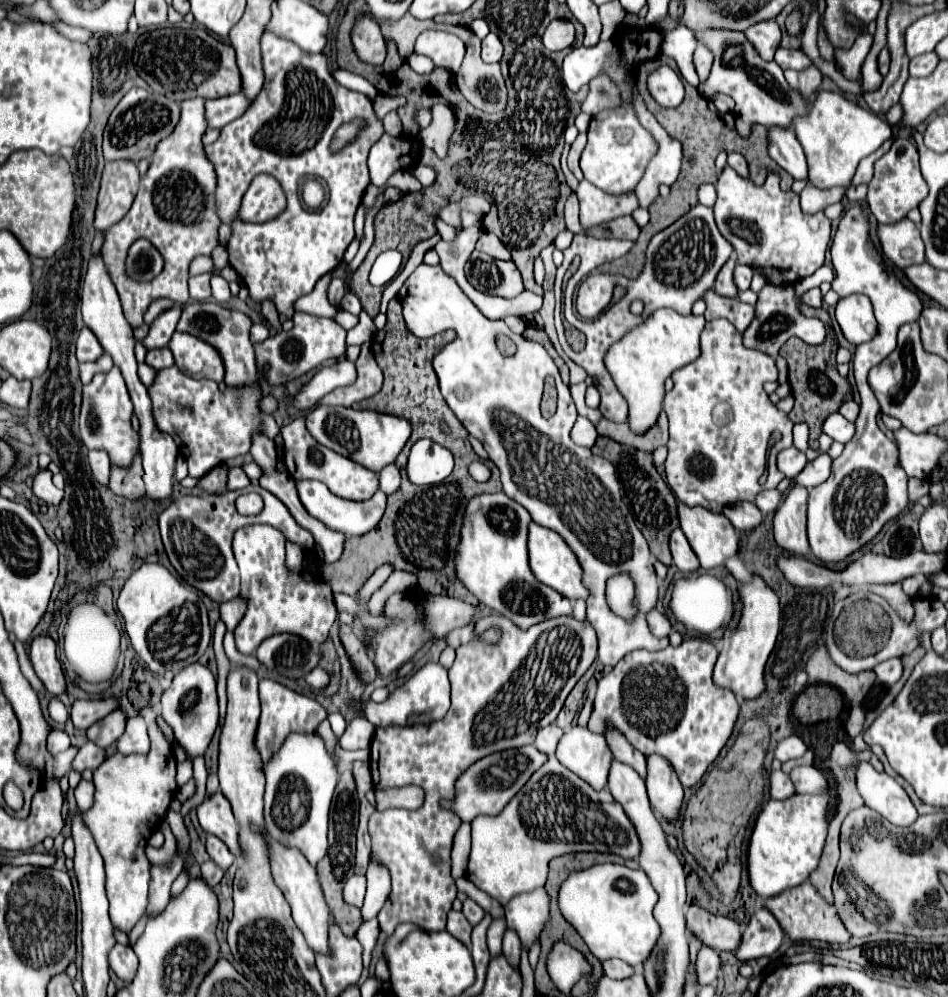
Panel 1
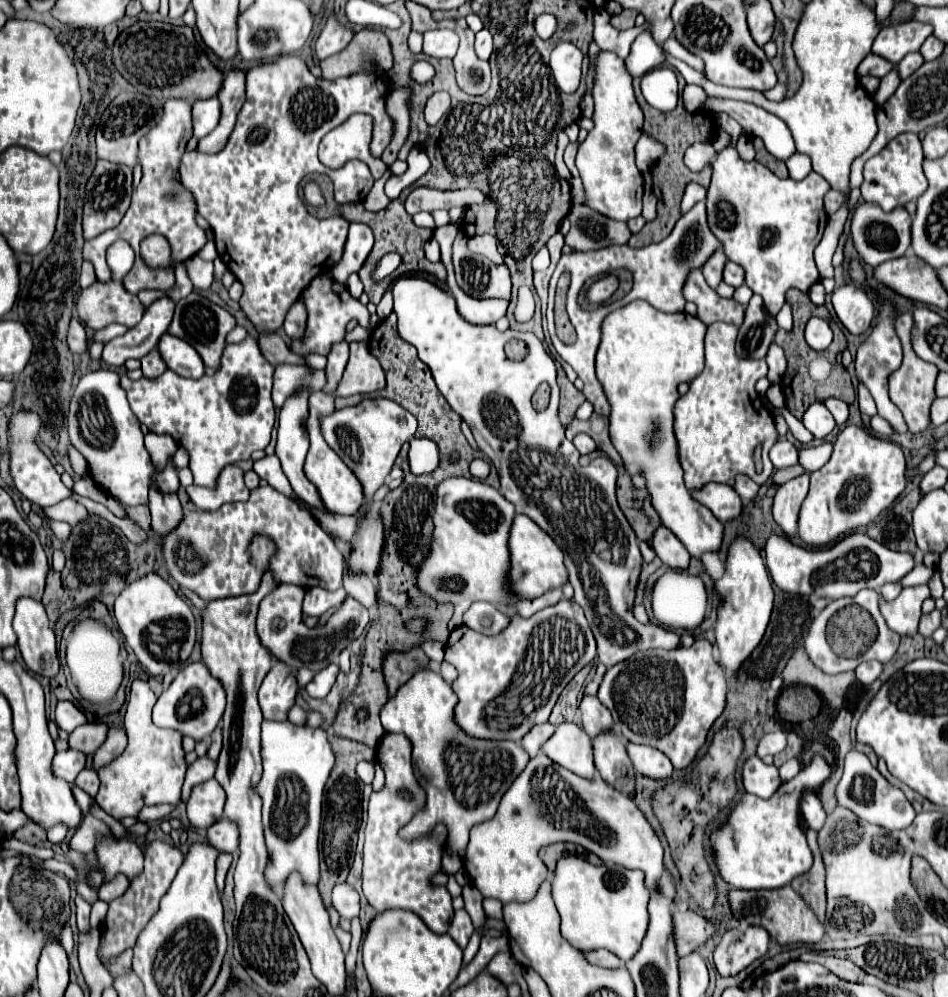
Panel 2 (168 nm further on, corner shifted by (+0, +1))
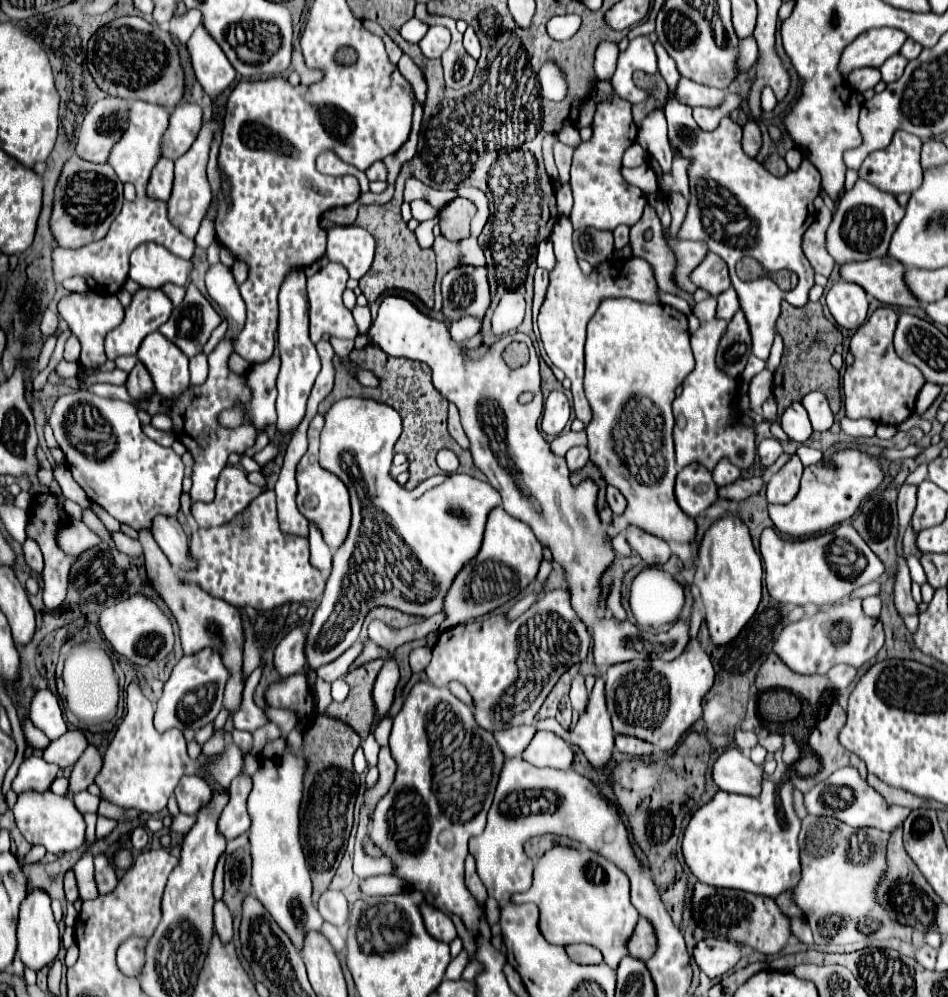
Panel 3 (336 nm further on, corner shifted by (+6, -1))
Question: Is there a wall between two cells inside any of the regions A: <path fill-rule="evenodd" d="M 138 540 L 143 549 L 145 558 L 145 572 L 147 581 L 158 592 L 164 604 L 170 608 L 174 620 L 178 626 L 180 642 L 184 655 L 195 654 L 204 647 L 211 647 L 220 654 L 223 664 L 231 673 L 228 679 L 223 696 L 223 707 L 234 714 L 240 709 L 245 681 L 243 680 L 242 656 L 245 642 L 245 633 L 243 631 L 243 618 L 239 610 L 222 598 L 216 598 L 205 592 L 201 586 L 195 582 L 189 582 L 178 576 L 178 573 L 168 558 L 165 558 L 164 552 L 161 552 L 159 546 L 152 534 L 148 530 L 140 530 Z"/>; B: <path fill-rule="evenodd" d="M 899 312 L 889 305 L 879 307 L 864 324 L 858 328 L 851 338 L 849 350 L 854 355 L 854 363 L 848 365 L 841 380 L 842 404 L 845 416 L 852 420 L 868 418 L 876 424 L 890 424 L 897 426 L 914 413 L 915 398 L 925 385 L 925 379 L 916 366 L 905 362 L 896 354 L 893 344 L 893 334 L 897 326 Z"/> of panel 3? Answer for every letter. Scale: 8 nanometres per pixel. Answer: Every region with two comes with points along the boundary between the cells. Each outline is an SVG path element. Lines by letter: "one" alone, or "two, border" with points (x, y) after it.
A: one
B: one

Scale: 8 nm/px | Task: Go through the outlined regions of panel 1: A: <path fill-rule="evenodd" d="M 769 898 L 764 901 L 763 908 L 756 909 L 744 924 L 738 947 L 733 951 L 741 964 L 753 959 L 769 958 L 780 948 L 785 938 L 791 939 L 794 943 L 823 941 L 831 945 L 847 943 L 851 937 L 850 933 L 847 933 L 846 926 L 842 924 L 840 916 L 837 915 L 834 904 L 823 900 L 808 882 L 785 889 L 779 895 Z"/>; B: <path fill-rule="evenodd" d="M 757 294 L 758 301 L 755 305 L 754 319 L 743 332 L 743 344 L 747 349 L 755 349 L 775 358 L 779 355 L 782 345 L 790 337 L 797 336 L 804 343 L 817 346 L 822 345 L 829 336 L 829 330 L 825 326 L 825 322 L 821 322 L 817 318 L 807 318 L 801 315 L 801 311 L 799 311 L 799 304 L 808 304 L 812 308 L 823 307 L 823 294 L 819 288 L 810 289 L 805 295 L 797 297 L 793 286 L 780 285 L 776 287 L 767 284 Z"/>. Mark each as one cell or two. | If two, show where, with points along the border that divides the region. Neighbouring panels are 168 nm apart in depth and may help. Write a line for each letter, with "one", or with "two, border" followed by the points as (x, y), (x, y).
A: two, border (762, 908), (765, 908), (774, 917), (786, 937)
B: one

